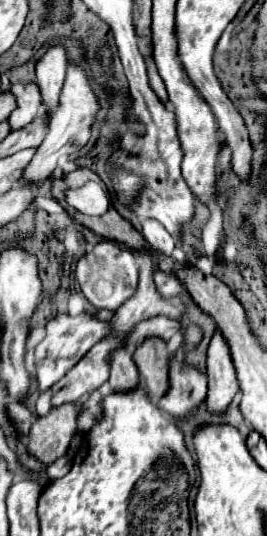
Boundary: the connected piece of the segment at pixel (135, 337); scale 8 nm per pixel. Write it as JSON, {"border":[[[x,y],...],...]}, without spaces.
{"border":[[[157,315],[157,317],[137,323],[125,337],[125,347],[128,351],[133,352],[139,343],[143,343],[149,337],[159,337],[163,341],[169,341],[175,333],[179,333],[179,327],[175,327],[175,321],[163,315]]]}

